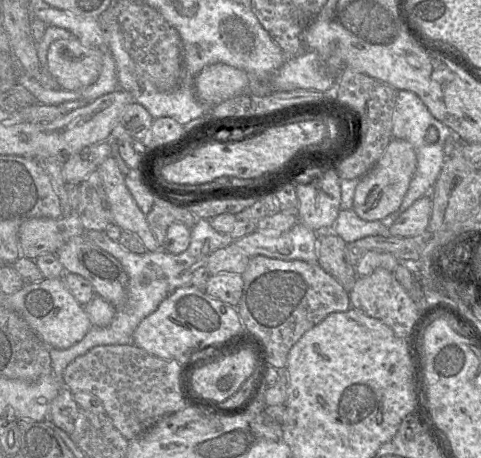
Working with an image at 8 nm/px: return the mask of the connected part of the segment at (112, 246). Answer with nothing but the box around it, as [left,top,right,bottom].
[48,218,235,382]

